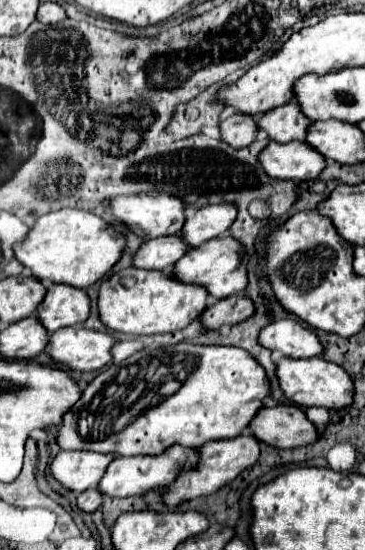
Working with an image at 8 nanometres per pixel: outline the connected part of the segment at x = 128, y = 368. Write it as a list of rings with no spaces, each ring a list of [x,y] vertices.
[[[180,342],[174,346],[164,346],[164,348],[144,348],[140,352],[136,352],[134,356],[130,356],[128,360],[124,360],[122,364],[112,364],[108,366],[104,372],[100,372],[94,380],[90,380],[86,384],[86,388],[82,390],[80,400],[64,414],[62,418],[62,426],[58,428],[56,440],[58,446],[62,450],[92,450],[92,452],[102,452],[102,454],[116,454],[116,456],[138,456],[138,454],[146,454],[146,456],[156,456],[162,454],[164,450],[168,450],[174,444],[180,446],[202,446],[202,442],[208,440],[222,440],[222,438],[234,438],[242,432],[246,432],[246,426],[250,424],[250,420],[254,418],[254,414],[262,408],[262,398],[266,398],[270,394],[270,386],[268,386],[268,378],[262,370],[262,366],[258,366],[258,362],[254,362],[254,358],[250,358],[250,354],[246,354],[244,350],[238,350],[234,346],[200,346],[200,344],[192,344],[192,342]]]

